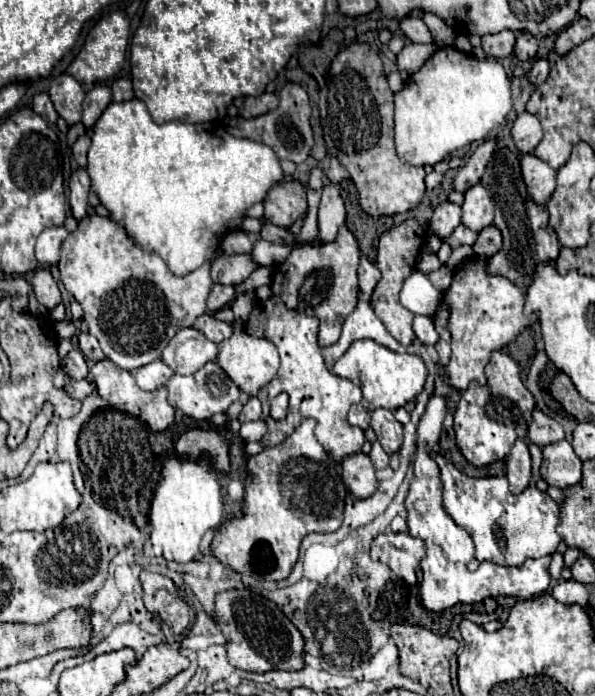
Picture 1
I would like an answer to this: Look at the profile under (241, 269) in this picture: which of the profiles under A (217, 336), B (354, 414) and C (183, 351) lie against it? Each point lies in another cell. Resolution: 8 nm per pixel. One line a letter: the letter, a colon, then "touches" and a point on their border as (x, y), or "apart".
A: apart
B: apart
C: apart

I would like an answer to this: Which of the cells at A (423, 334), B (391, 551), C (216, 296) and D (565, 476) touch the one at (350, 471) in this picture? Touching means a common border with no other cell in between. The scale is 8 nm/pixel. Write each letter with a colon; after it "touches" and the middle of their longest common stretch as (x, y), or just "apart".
A: apart
B: apart
C: apart
D: apart

